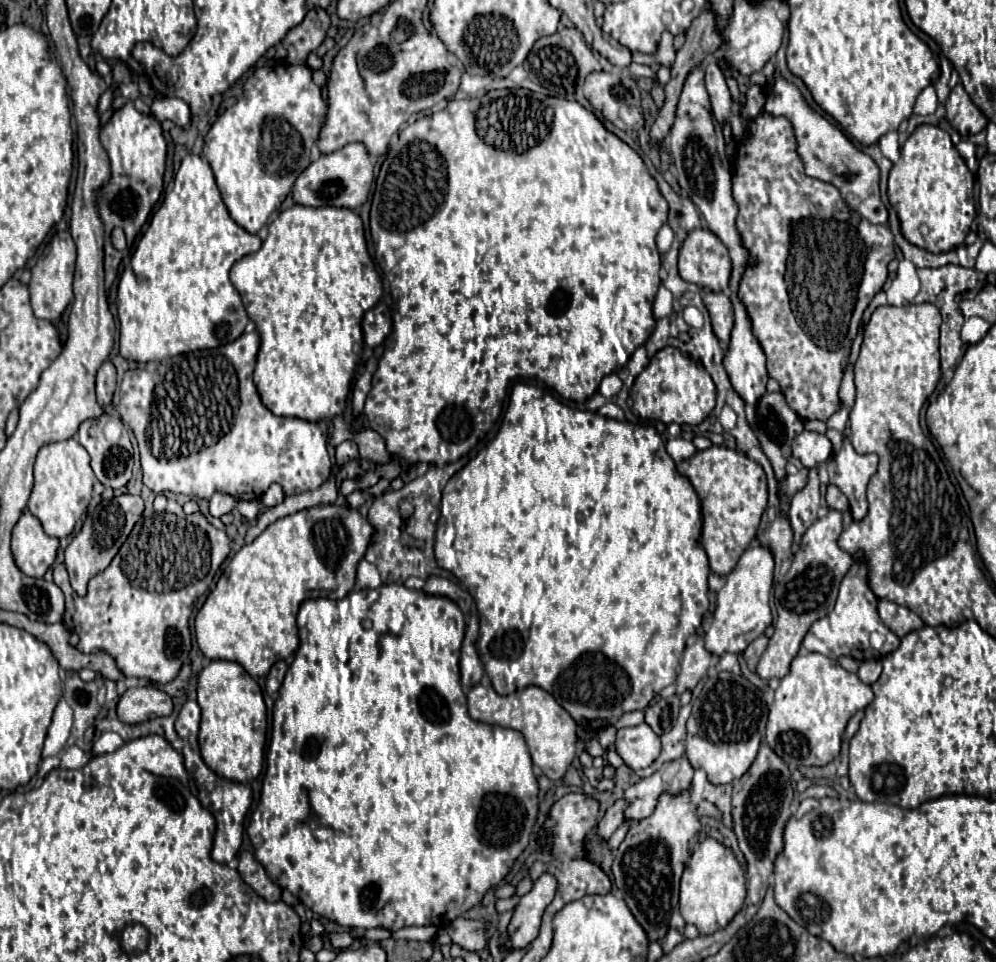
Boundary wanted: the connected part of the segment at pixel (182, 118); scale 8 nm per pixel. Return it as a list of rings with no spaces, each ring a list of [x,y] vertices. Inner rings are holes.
[[[153,97],[151,113],[157,121],[171,119],[175,125],[189,125],[191,115],[189,115],[189,105],[177,97]]]

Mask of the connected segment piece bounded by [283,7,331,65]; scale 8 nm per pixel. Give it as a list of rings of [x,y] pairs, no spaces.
[[[317,7],[317,9],[309,9],[305,19],[293,27],[285,37],[283,37],[283,45],[289,51],[289,63],[307,63],[307,55],[311,51],[315,51],[329,29],[331,21],[325,9]]]

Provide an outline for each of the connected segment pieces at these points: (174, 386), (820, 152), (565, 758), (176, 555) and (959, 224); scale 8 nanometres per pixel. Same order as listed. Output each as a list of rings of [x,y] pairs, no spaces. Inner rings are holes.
[[[243,333],[235,341],[217,349],[201,349],[163,359],[151,371],[129,369],[119,387],[117,413],[123,423],[135,433],[143,483],[155,493],[181,493],[199,499],[211,499],[215,491],[227,493],[237,501],[259,499],[271,483],[279,483],[287,495],[313,491],[331,475],[331,461],[327,453],[325,423],[311,423],[303,419],[277,417],[263,407],[253,383],[253,369],[259,351],[259,333]]]
[[[779,73],[775,75],[775,85],[771,87],[771,93],[766,98],[763,110],[777,117],[783,115],[793,123],[799,145],[797,151],[805,163],[805,171],[809,177],[817,177],[821,181],[835,185],[841,191],[841,197],[849,205],[849,209],[857,211],[867,221],[877,225],[887,225],[889,211],[879,195],[879,167],[875,165],[875,161],[863,151],[855,149],[855,145],[843,135],[841,129],[837,129],[827,119],[817,115],[805,103],[799,89],[793,83],[785,81]]]
[[[475,685],[469,695],[467,695],[467,705],[469,705],[469,715],[475,721],[483,721],[489,725],[501,725],[501,727],[511,727],[523,733],[533,763],[547,775],[549,779],[561,779],[571,765],[575,757],[575,721],[573,717],[543,689],[529,685],[521,691],[515,691],[511,695],[499,695],[491,685]]]
[[[157,495],[153,501],[153,515],[140,519],[134,526],[127,541],[121,545],[119,553],[113,557],[111,565],[95,575],[89,581],[89,591],[85,597],[79,597],[67,577],[67,569],[63,563],[53,567],[53,579],[65,593],[65,615],[63,621],[67,629],[73,629],[81,641],[77,645],[83,653],[107,651],[125,677],[145,677],[153,683],[169,683],[179,673],[181,665],[189,659],[191,649],[191,633],[189,633],[189,615],[197,597],[201,597],[221,563],[229,555],[229,537],[225,531],[213,527],[203,513],[185,515],[183,507],[175,499],[167,499],[165,495]]]
[[[919,125],[913,131],[913,135],[905,141],[905,145],[901,149],[901,159],[897,163],[893,163],[893,169],[889,173],[887,182],[889,203],[895,205],[905,239],[921,249],[931,251],[931,253],[951,251],[951,249],[963,245],[963,241],[969,233],[969,227],[975,219],[975,213],[977,213],[973,189],[975,189],[973,173],[967,169],[963,157],[951,143],[949,133],[935,125]]]

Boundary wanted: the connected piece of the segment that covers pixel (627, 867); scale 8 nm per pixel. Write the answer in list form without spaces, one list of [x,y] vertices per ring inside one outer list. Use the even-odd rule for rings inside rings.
[[[691,791],[681,795],[663,795],[655,813],[629,827],[613,861],[615,885],[625,895],[633,917],[645,929],[649,941],[661,941],[669,929],[671,913],[679,901],[679,879],[685,863],[699,843],[701,823],[691,805]]]

